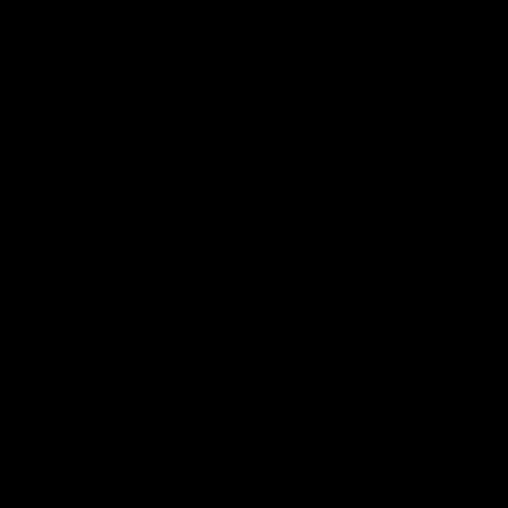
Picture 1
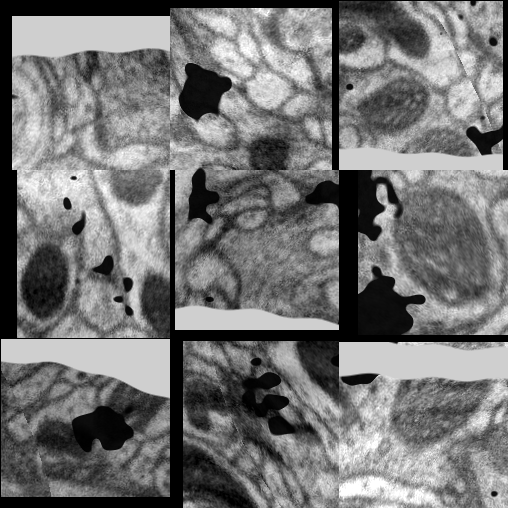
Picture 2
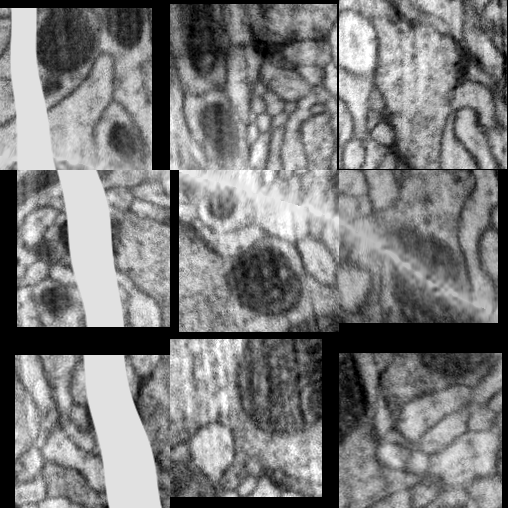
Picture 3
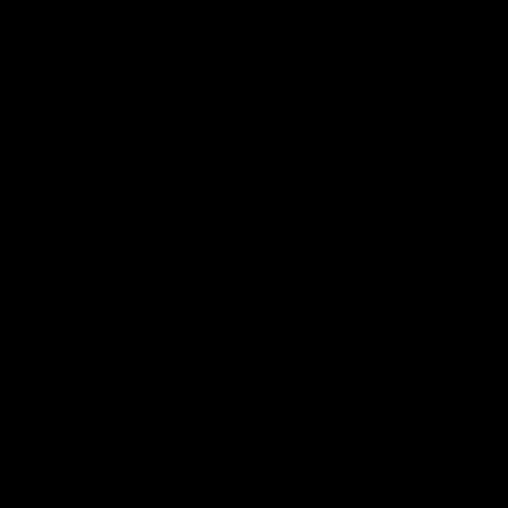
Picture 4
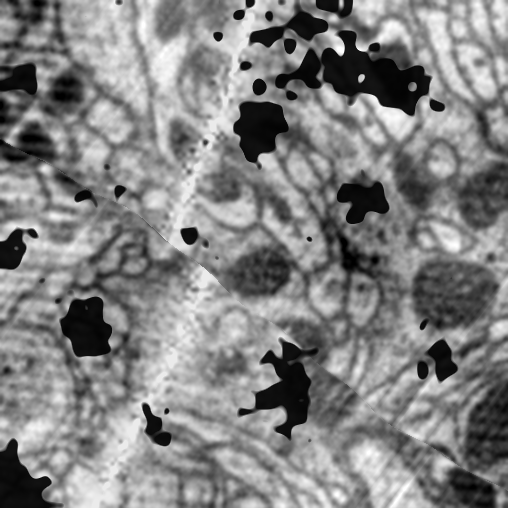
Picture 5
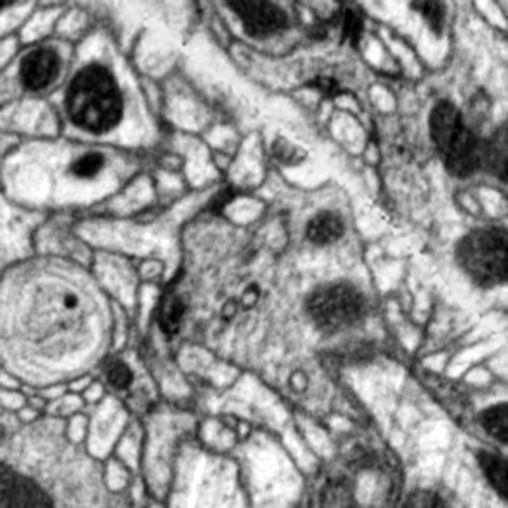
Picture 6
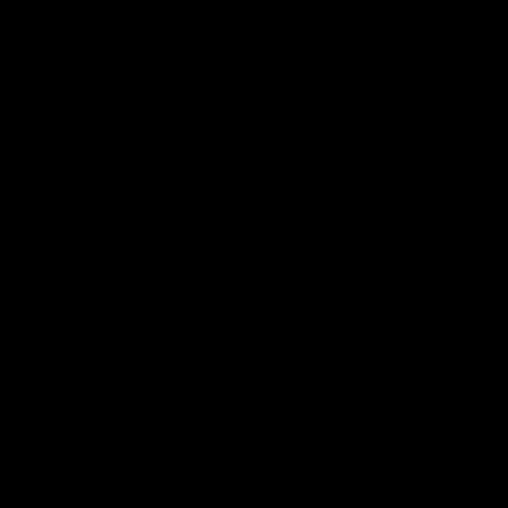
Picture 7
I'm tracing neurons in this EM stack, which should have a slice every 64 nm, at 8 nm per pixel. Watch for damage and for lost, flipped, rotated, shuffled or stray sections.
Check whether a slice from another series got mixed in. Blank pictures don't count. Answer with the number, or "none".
none

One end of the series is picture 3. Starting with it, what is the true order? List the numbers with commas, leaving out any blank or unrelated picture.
3, 2, 5, 6

